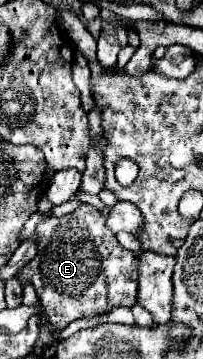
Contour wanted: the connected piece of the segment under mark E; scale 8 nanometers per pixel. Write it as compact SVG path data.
M104 216L48 218L36 226L36 240L38 254L24 266L20 280L22 284L34 284L54 328L64 330L72 320L104 314L112 306L136 304L138 258L122 248L106 228Z

